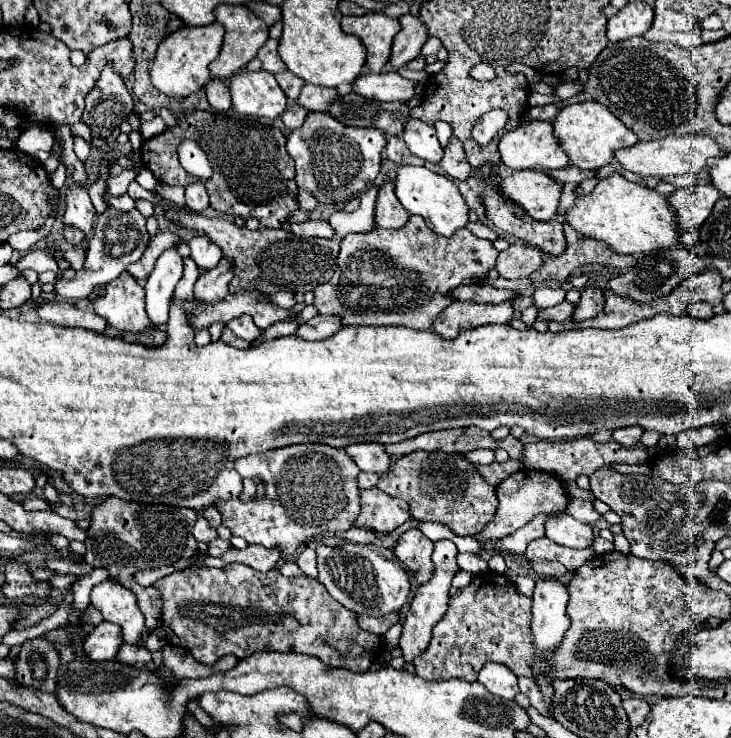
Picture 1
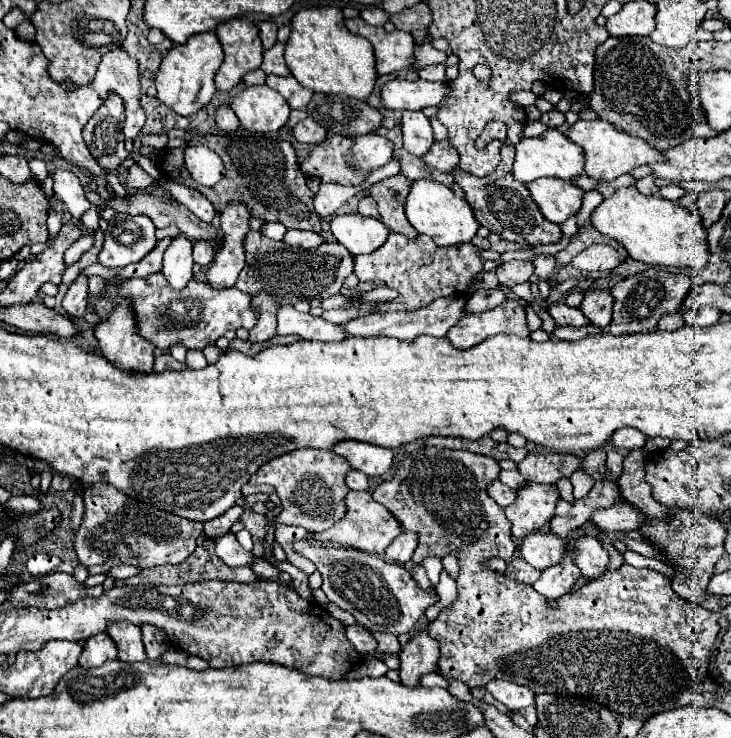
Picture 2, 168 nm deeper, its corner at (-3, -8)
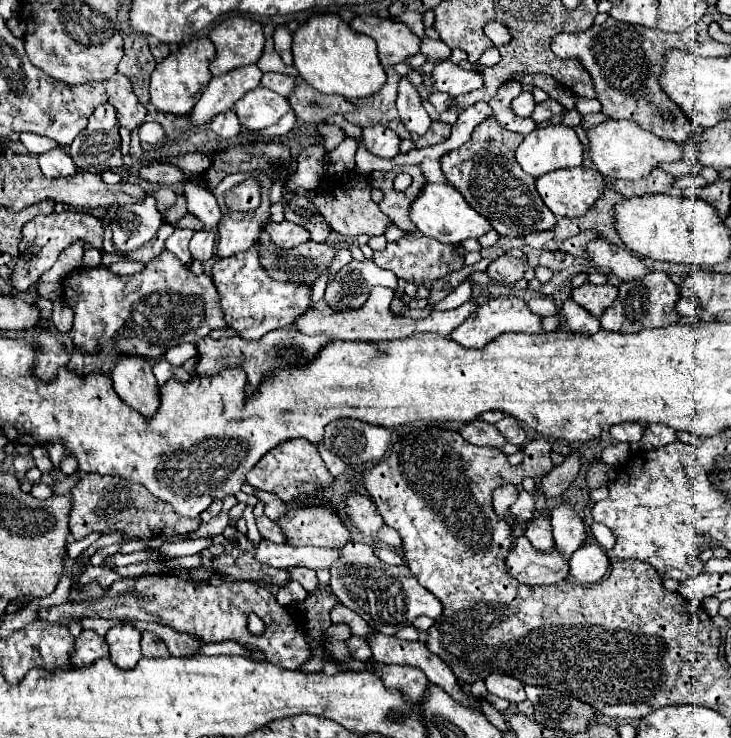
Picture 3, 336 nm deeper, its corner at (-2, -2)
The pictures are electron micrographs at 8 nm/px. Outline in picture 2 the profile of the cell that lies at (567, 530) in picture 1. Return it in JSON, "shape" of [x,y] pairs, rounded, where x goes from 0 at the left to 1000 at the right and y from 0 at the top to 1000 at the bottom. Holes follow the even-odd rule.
{"shape":[[[796,728],[788,733],[785,760],[796,771],[796,779],[807,785],[818,785],[832,771],[832,749],[815,728]]]}

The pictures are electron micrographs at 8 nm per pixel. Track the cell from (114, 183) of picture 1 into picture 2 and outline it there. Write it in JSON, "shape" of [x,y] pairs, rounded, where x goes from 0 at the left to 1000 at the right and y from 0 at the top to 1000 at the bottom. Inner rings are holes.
{"shape":[[[181,224],[175,229],[175,240],[172,240],[172,253],[178,259],[194,259],[194,256],[202,256],[213,248],[213,243],[208,237],[202,237],[192,224]]]}

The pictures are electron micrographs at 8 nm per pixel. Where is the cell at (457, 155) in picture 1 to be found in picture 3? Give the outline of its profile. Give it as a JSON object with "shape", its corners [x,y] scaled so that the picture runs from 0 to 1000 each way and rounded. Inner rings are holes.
{"shape":[[[595,164],[595,167],[587,172],[587,178],[568,191],[568,199],[570,199],[570,202],[579,202],[579,199],[590,199],[590,196],[606,194],[609,188],[614,188],[614,183],[617,183],[617,169],[611,169],[611,167],[606,167],[606,164]]]}

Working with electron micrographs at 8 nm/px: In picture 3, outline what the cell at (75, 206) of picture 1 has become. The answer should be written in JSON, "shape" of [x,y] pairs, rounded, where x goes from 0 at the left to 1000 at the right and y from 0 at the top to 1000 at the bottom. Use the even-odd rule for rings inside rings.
{"shape":[[[73,202],[59,210],[53,210],[53,226],[56,234],[64,243],[78,243],[78,240],[97,240],[105,234],[105,226],[94,207],[89,202]]]}

